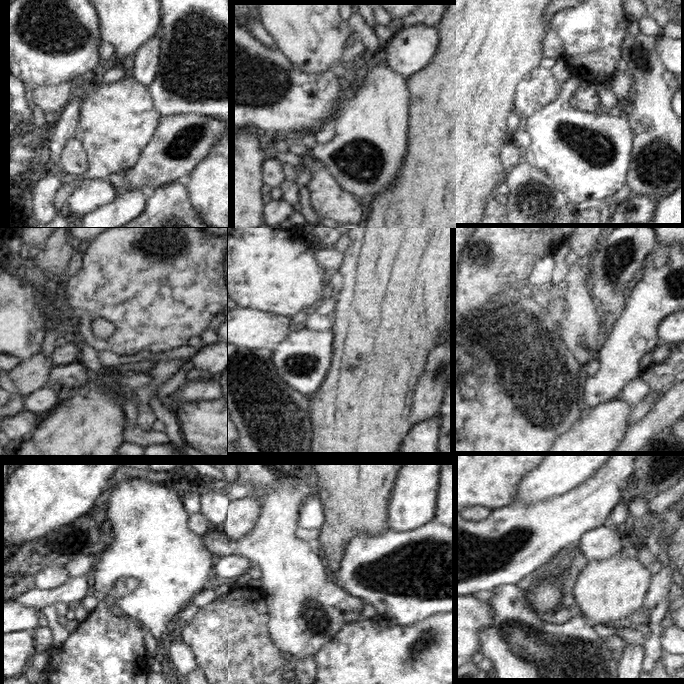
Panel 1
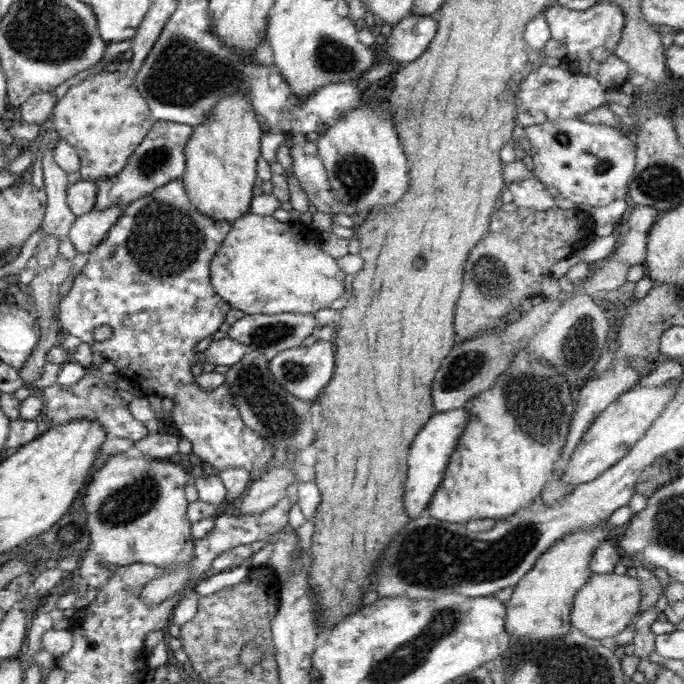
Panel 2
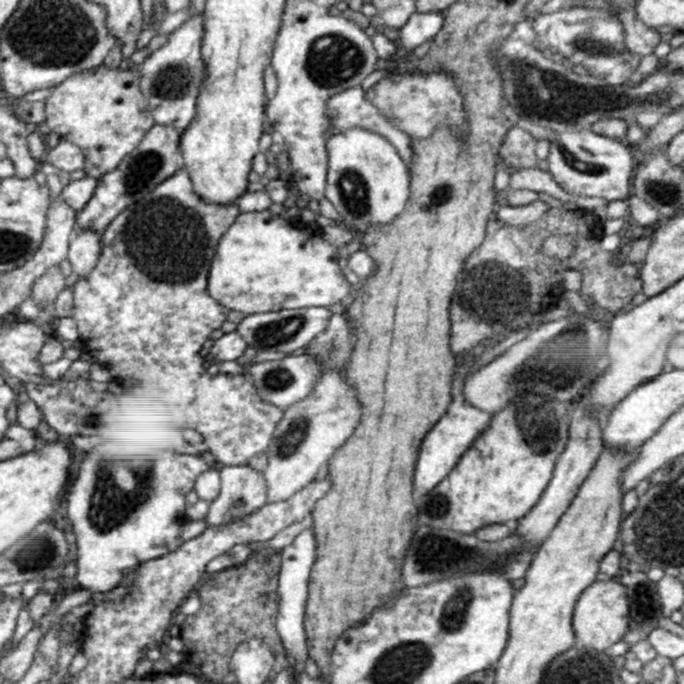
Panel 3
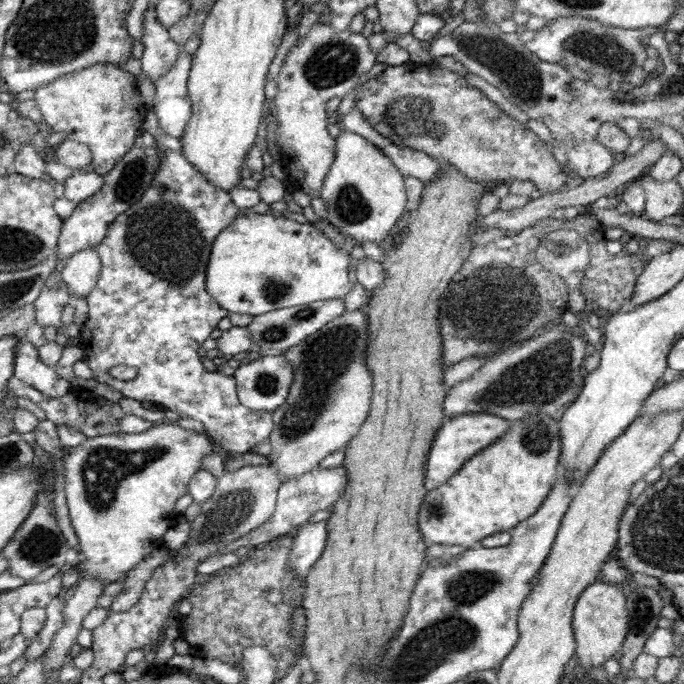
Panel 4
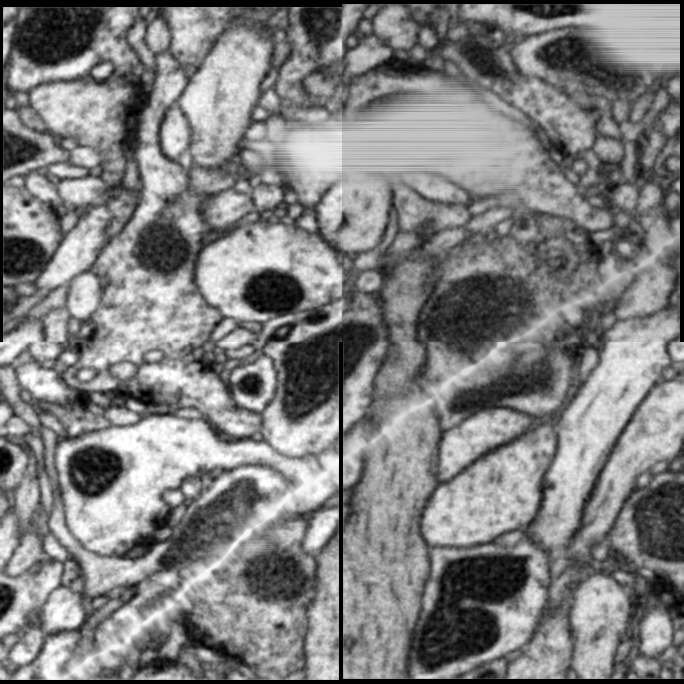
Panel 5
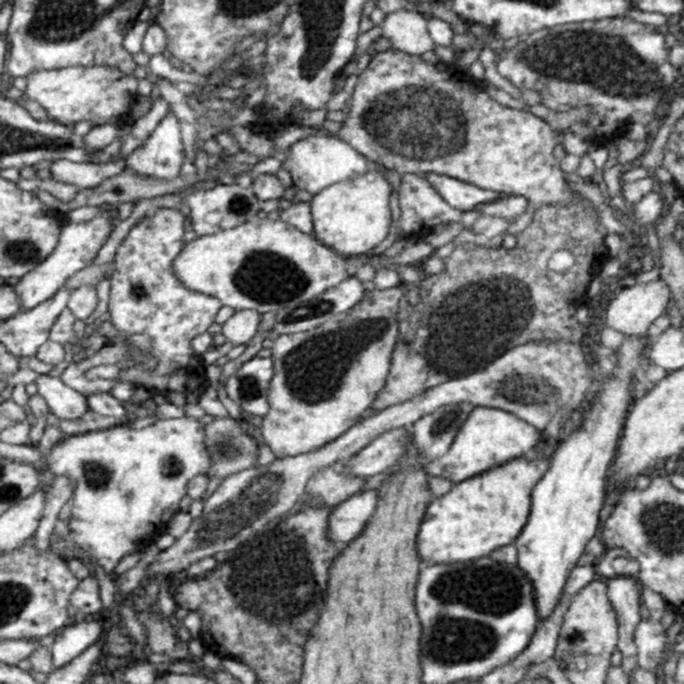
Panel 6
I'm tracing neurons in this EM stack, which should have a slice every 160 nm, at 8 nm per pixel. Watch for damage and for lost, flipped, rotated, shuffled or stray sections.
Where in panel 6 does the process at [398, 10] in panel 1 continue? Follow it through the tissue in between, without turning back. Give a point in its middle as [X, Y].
[410, 32]

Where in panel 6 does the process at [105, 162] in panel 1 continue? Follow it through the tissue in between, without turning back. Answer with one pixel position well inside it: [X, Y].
[98, 94]

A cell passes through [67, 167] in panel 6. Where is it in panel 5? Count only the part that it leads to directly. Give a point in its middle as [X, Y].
[89, 190]

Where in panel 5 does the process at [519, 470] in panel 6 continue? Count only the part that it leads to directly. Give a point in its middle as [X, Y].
[502, 492]

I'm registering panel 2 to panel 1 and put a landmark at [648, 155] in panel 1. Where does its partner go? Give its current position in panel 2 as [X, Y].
[651, 161]

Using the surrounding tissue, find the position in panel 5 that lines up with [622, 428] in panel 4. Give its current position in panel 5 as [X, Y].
[626, 421]

